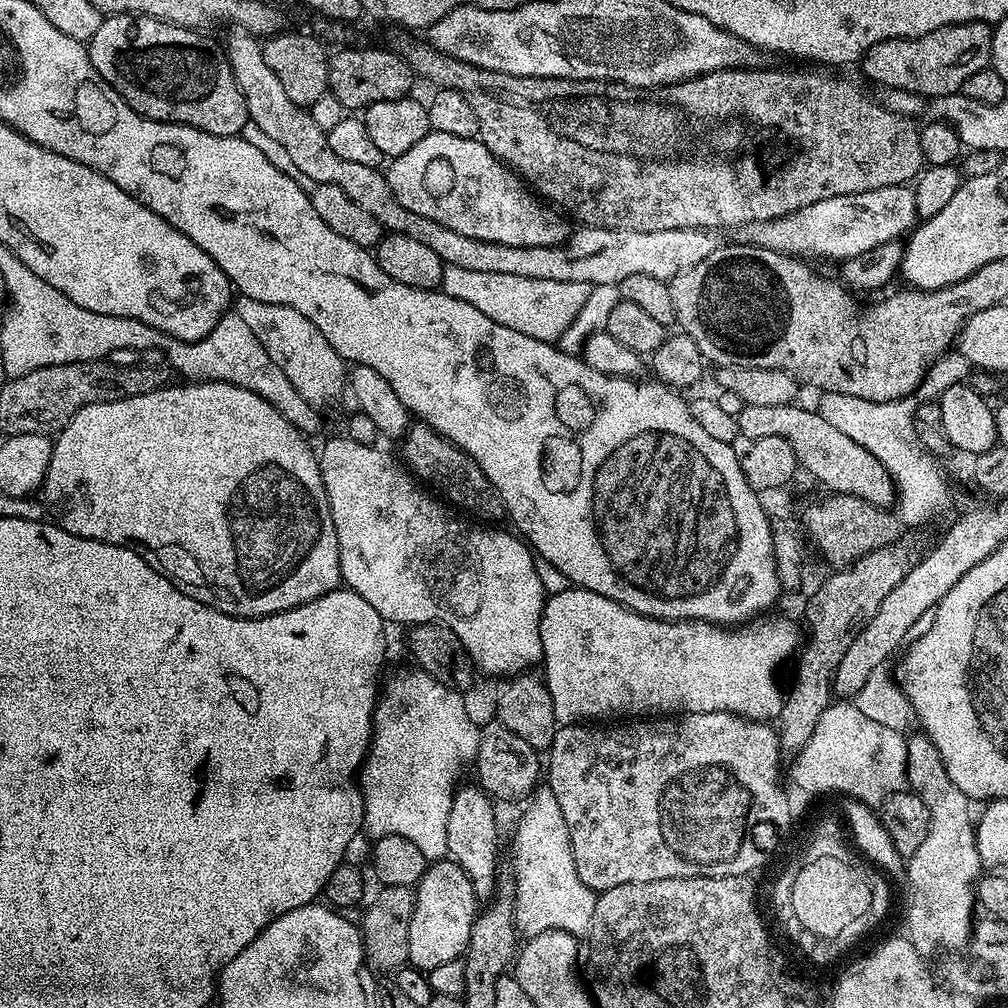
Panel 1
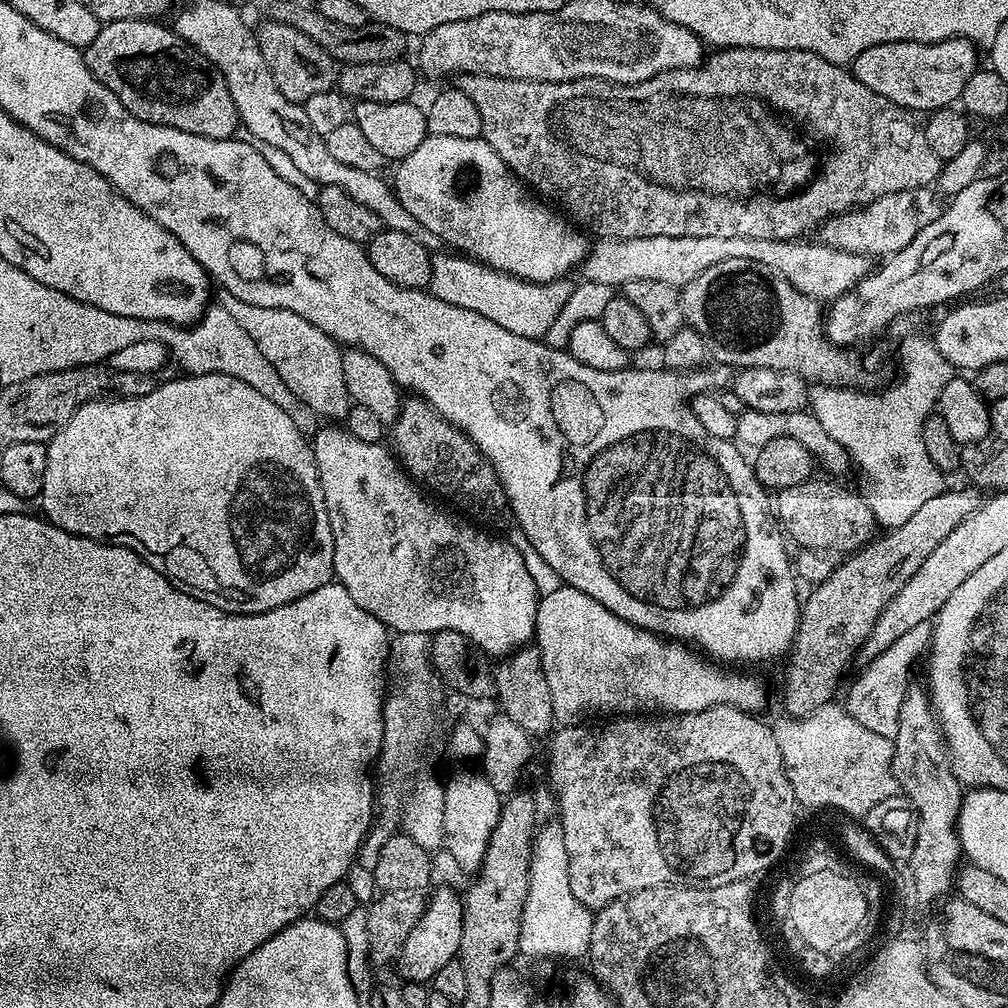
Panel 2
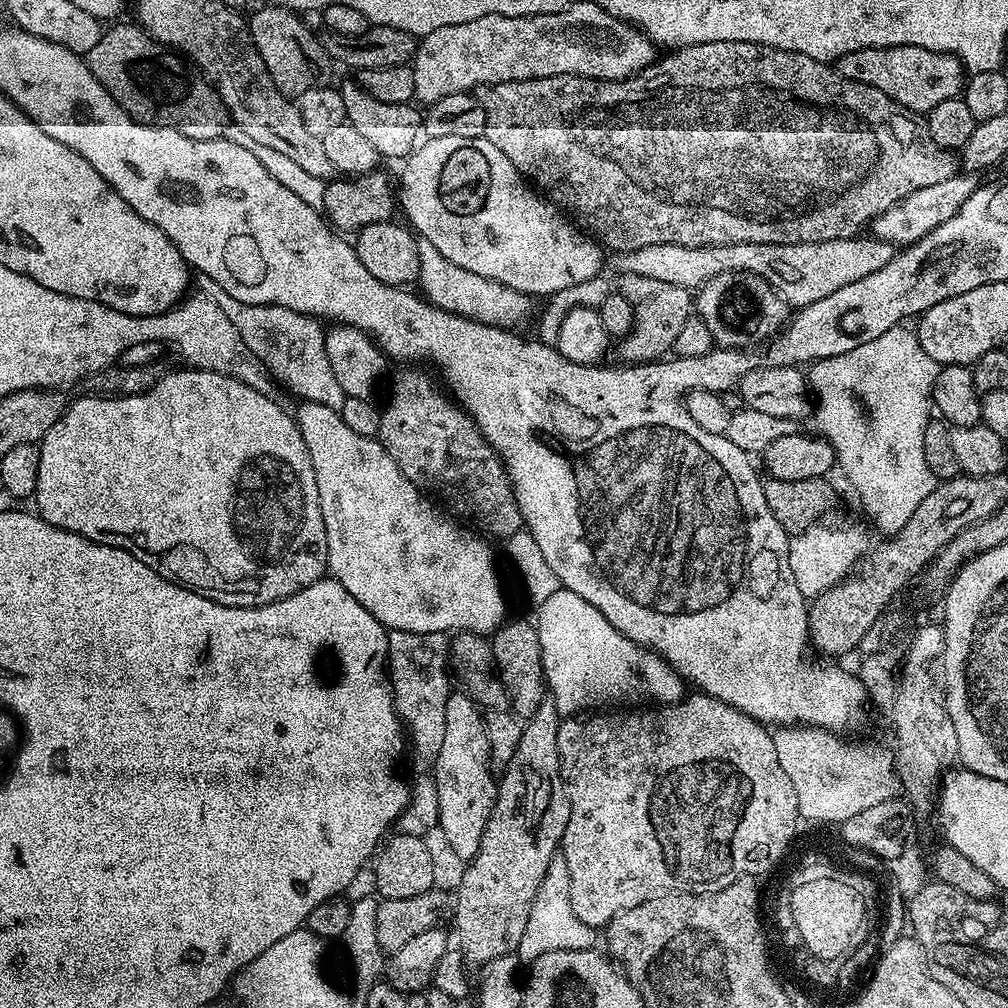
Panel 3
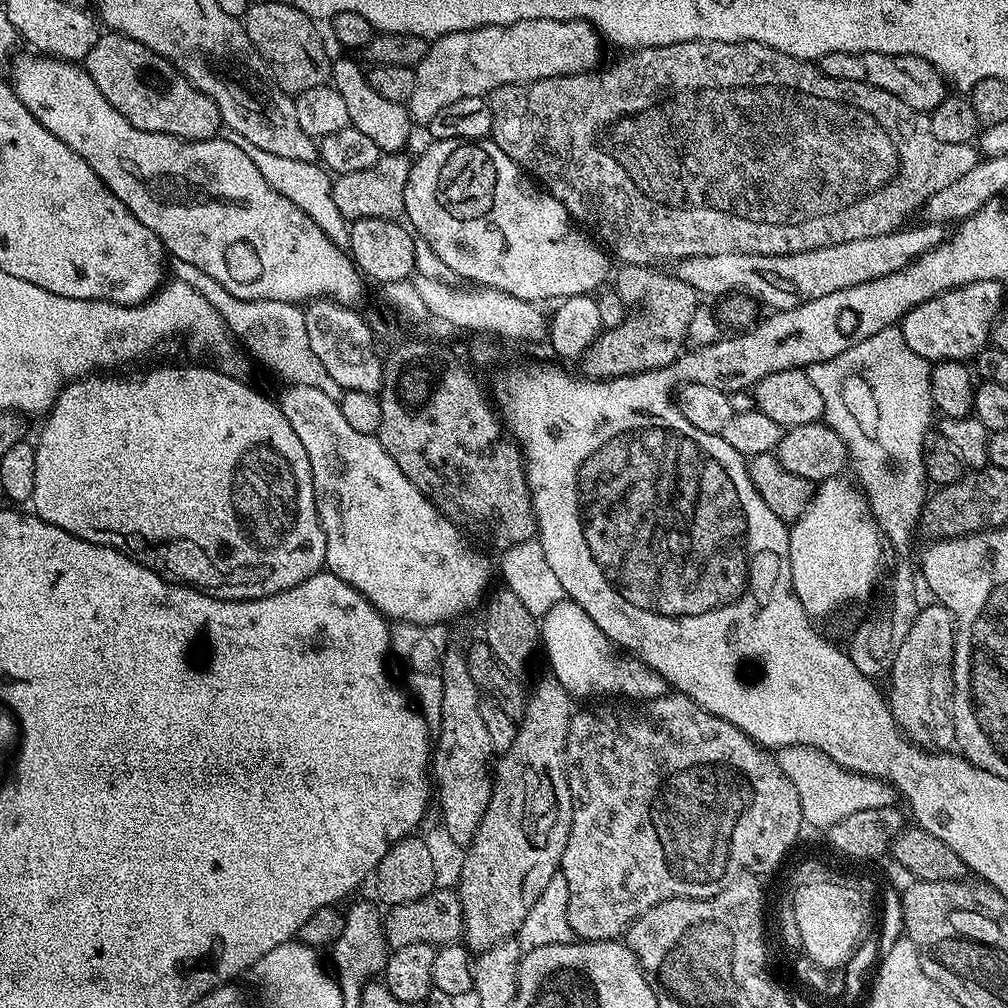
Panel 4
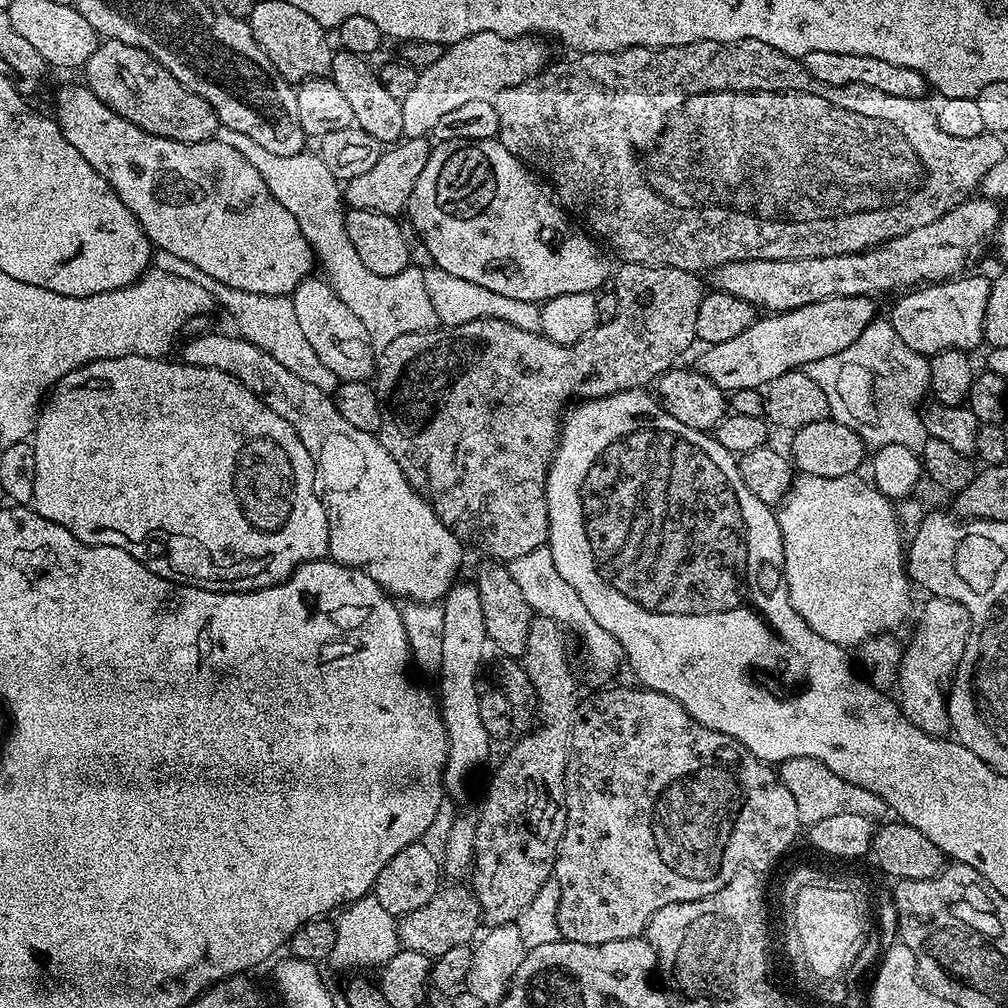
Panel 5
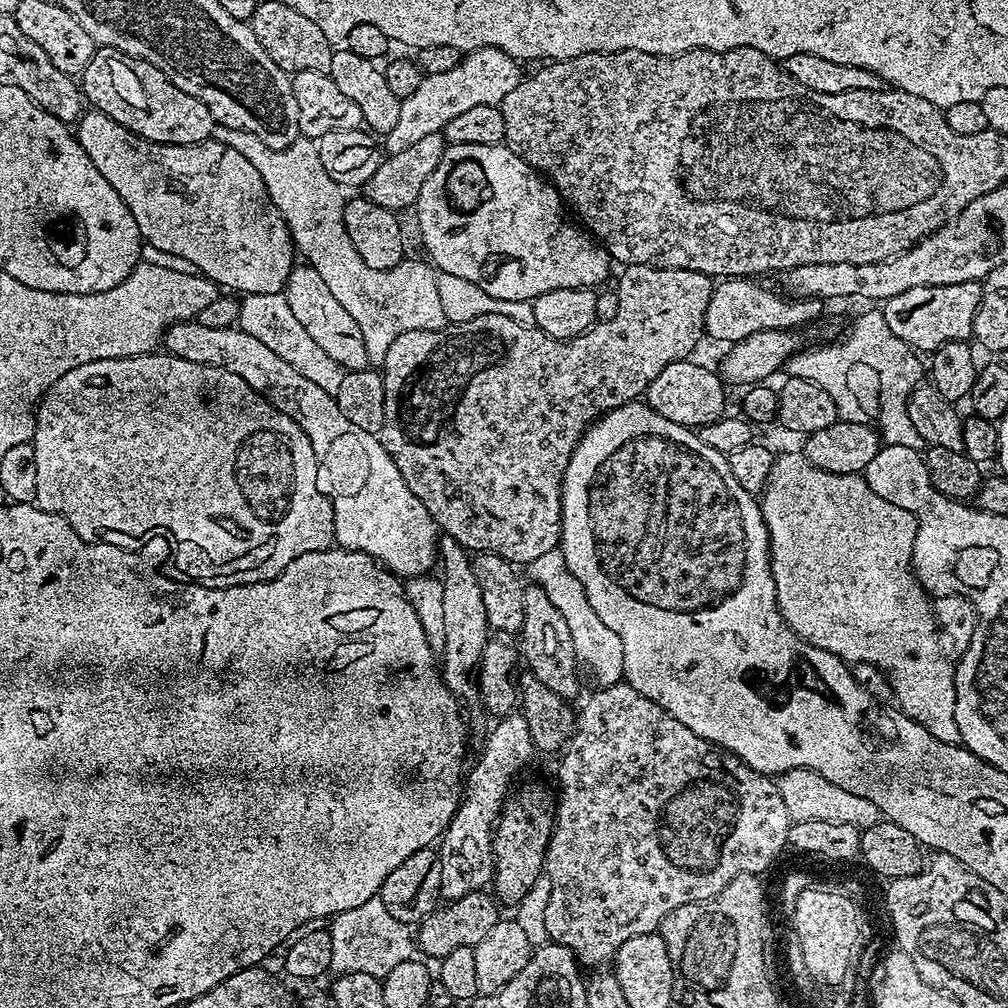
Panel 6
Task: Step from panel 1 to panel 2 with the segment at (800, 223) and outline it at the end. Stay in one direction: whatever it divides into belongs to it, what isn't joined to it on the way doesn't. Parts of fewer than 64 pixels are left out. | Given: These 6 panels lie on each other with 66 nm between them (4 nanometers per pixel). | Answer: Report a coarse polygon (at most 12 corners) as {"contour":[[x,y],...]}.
{"contour":[[931,187],[831,216],[819,243],[887,258],[940,217]]}

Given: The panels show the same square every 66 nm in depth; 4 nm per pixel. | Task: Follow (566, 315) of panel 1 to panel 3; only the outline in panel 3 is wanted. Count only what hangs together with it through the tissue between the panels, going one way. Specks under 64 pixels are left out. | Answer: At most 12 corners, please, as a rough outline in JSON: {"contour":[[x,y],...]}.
{"contour":[[422,248],[428,302],[484,324],[520,326],[533,297]]}

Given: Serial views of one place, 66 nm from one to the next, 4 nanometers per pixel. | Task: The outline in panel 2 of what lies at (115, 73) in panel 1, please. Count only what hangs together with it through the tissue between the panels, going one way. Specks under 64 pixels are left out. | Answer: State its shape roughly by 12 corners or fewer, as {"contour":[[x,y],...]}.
{"contour":[[101,27],[86,66],[142,122],[230,140],[238,106],[171,27]]}

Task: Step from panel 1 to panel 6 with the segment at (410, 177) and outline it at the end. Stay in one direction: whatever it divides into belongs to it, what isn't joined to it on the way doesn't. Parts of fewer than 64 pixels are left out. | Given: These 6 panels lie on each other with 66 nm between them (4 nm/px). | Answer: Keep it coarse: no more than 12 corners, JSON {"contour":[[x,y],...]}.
{"contour":[[448,144],[427,259],[507,300],[595,289],[604,245],[504,144]]}

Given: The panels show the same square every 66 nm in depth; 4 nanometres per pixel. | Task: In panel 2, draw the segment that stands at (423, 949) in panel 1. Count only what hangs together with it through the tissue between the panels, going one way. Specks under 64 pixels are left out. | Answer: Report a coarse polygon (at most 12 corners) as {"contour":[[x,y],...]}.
{"contour":[[440,888],[398,967],[401,981],[428,984],[457,959],[461,893]]}

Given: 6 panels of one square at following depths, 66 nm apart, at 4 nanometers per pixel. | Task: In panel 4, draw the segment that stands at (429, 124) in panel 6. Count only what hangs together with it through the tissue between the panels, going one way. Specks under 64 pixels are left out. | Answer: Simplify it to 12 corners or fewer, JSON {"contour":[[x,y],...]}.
{"contour":[[538,18],[447,32],[416,65],[406,107],[590,72],[600,33]]}

